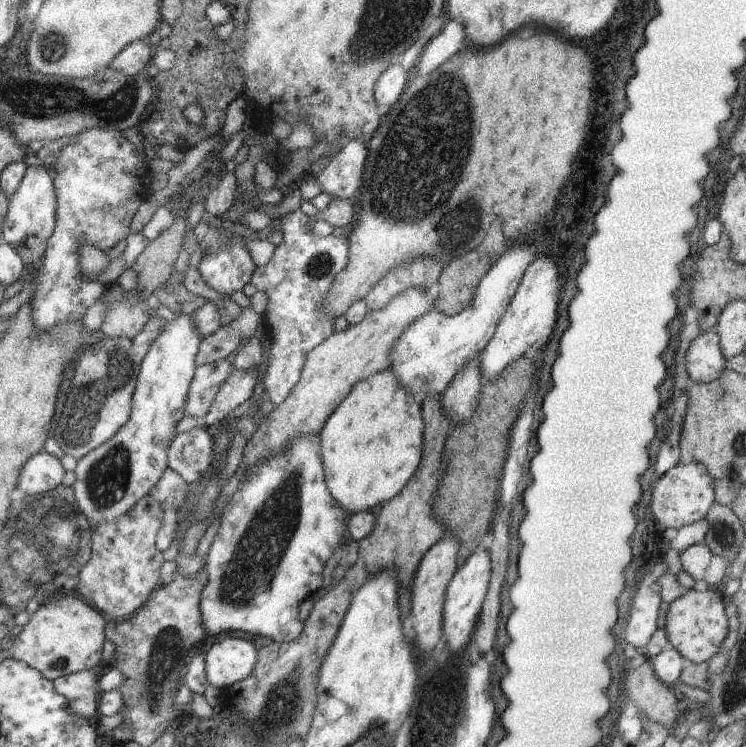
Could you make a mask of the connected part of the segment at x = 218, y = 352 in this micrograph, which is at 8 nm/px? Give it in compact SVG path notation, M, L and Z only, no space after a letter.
M243 308L238 318L225 327L220 327L215 333L202 338L196 353L197 366L209 365L228 358L234 350L239 350L242 344L251 339L262 327L261 317L250 308Z

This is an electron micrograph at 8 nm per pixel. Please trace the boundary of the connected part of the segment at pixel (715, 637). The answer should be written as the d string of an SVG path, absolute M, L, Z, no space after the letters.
M690 589L669 604L664 627L668 645L674 647L688 663L709 661L720 650L729 625L724 599L716 589Z

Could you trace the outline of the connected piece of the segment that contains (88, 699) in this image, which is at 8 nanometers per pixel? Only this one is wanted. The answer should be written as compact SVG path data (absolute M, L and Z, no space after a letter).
M99 667L53 680L56 692L68 699L71 711L87 721L94 721L94 713L102 692L98 682L103 671L104 669Z

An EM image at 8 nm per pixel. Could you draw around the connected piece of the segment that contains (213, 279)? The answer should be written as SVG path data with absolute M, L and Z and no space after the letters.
M239 238L217 253L203 255L198 270L207 286L223 296L230 296L251 282L257 267L242 238Z

